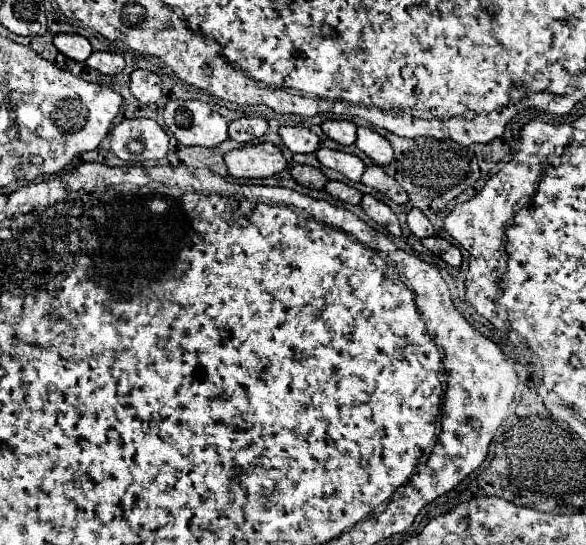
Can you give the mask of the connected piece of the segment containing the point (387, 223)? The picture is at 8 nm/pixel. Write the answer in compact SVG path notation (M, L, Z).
M363 195L361 199L361 207L363 211L379 225L383 225L387 229L387 233L391 235L401 235L401 227L397 221L397 215L391 211L389 205L385 205L383 201L375 199L373 195Z

